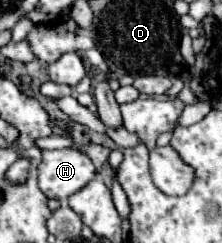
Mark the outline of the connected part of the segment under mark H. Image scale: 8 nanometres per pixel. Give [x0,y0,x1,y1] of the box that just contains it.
[38,149,94,199]

